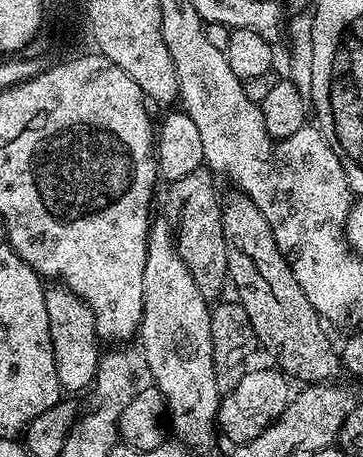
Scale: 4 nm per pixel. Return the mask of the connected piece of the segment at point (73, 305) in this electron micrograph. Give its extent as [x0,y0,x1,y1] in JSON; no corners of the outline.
[44,283,100,393]

